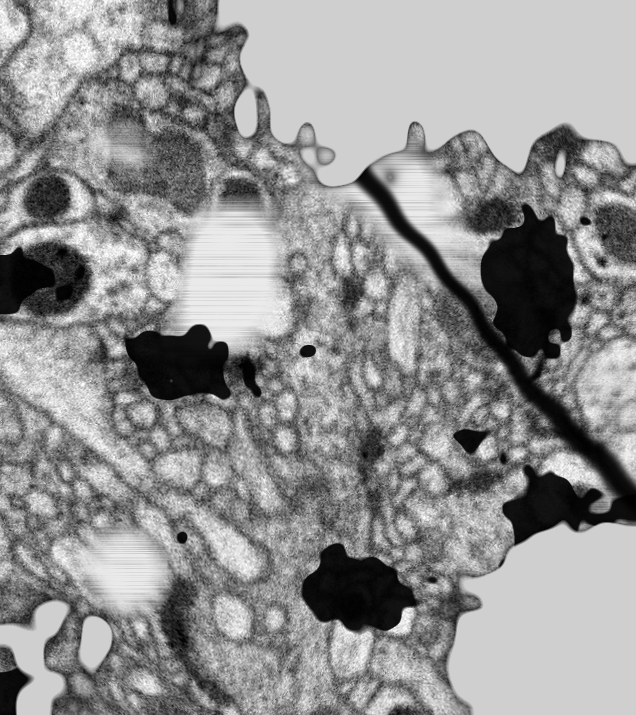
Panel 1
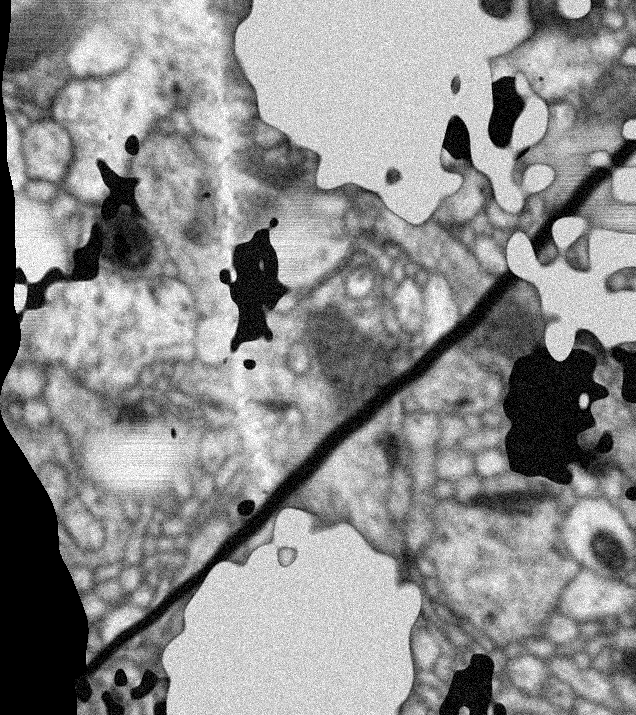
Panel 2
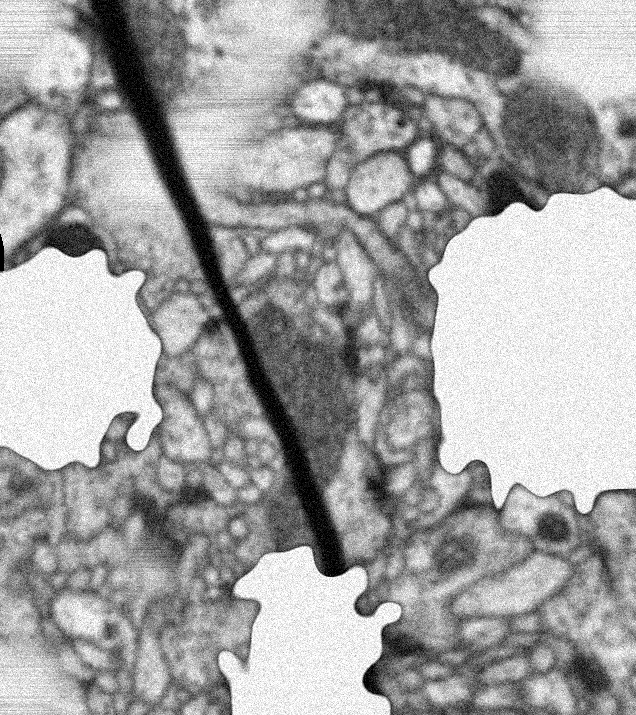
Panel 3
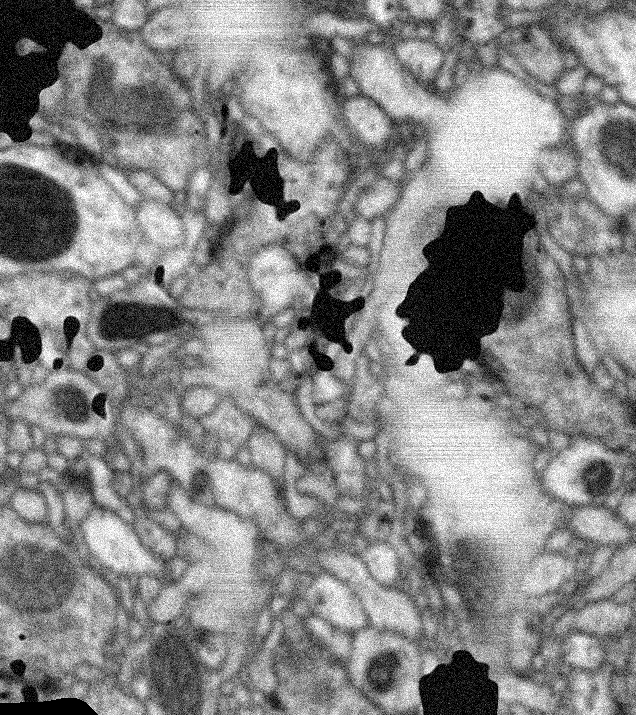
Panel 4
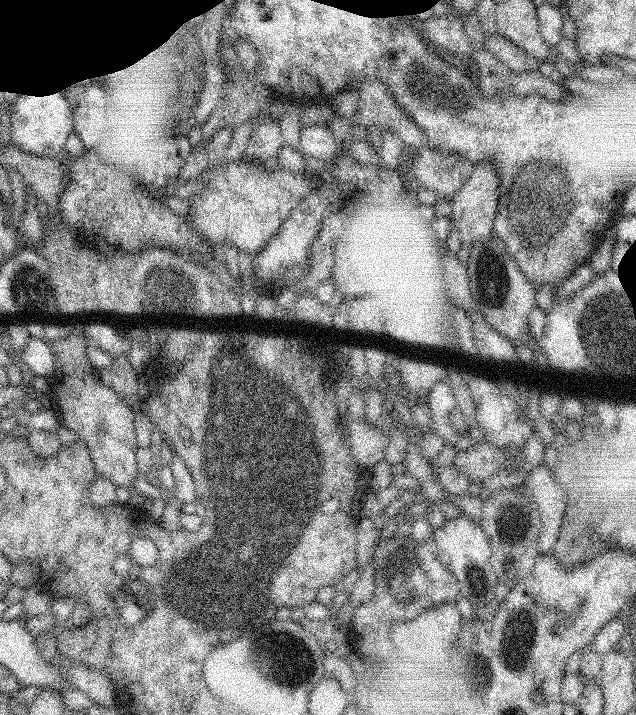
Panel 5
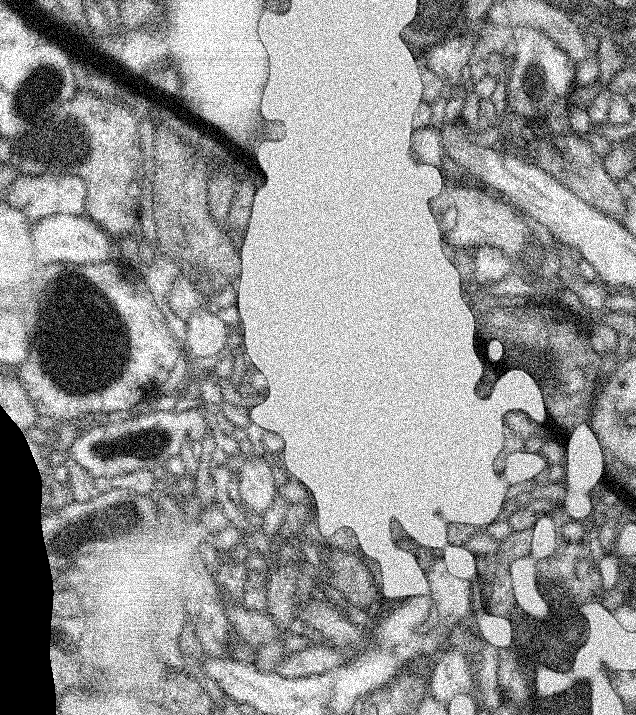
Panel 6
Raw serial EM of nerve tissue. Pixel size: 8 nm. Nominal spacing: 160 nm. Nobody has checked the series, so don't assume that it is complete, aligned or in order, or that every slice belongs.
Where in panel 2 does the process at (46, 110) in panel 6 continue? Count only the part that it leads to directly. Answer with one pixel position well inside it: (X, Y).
(105, 50)

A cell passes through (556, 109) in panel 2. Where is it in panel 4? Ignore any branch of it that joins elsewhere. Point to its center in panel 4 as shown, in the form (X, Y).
(532, 45)

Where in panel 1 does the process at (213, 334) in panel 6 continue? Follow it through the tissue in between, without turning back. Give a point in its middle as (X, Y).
(165, 277)

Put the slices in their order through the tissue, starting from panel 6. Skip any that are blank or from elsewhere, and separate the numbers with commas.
6, 4, 1, 2, 3, 5

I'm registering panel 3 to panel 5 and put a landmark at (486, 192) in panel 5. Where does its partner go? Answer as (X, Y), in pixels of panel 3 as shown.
(492, 121)

